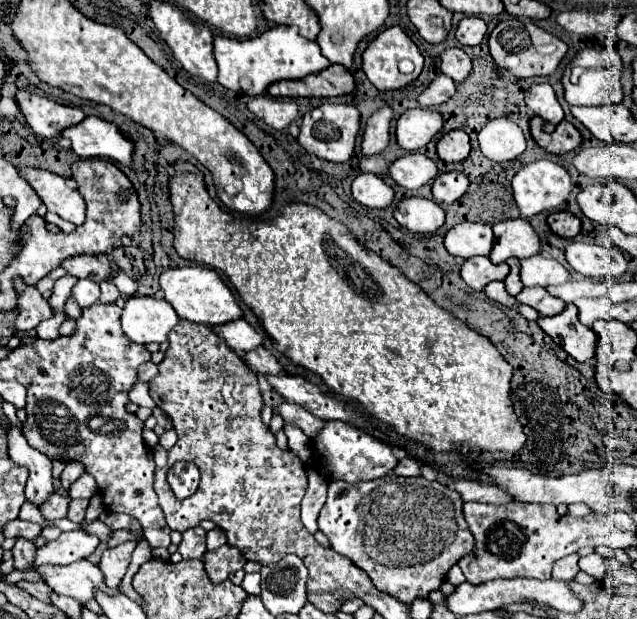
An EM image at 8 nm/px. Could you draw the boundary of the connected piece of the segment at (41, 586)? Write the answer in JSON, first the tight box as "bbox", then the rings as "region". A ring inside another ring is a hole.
{"bbox":[18,581,52,601],"region":[[[20,581],[18,583],[18,587],[20,589],[24,589],[24,591],[28,591],[32,597],[36,597],[36,599],[40,599],[40,601],[50,601],[48,599],[48,595],[52,593],[52,589],[44,583],[44,581],[40,581],[40,583],[28,583],[28,581]]]}

